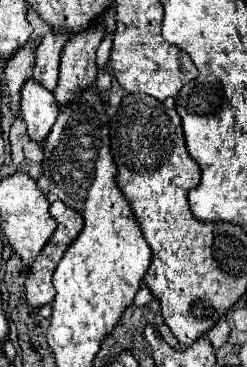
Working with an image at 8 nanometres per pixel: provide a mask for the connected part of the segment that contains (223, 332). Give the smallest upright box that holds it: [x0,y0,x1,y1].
[207,316,229,348]

